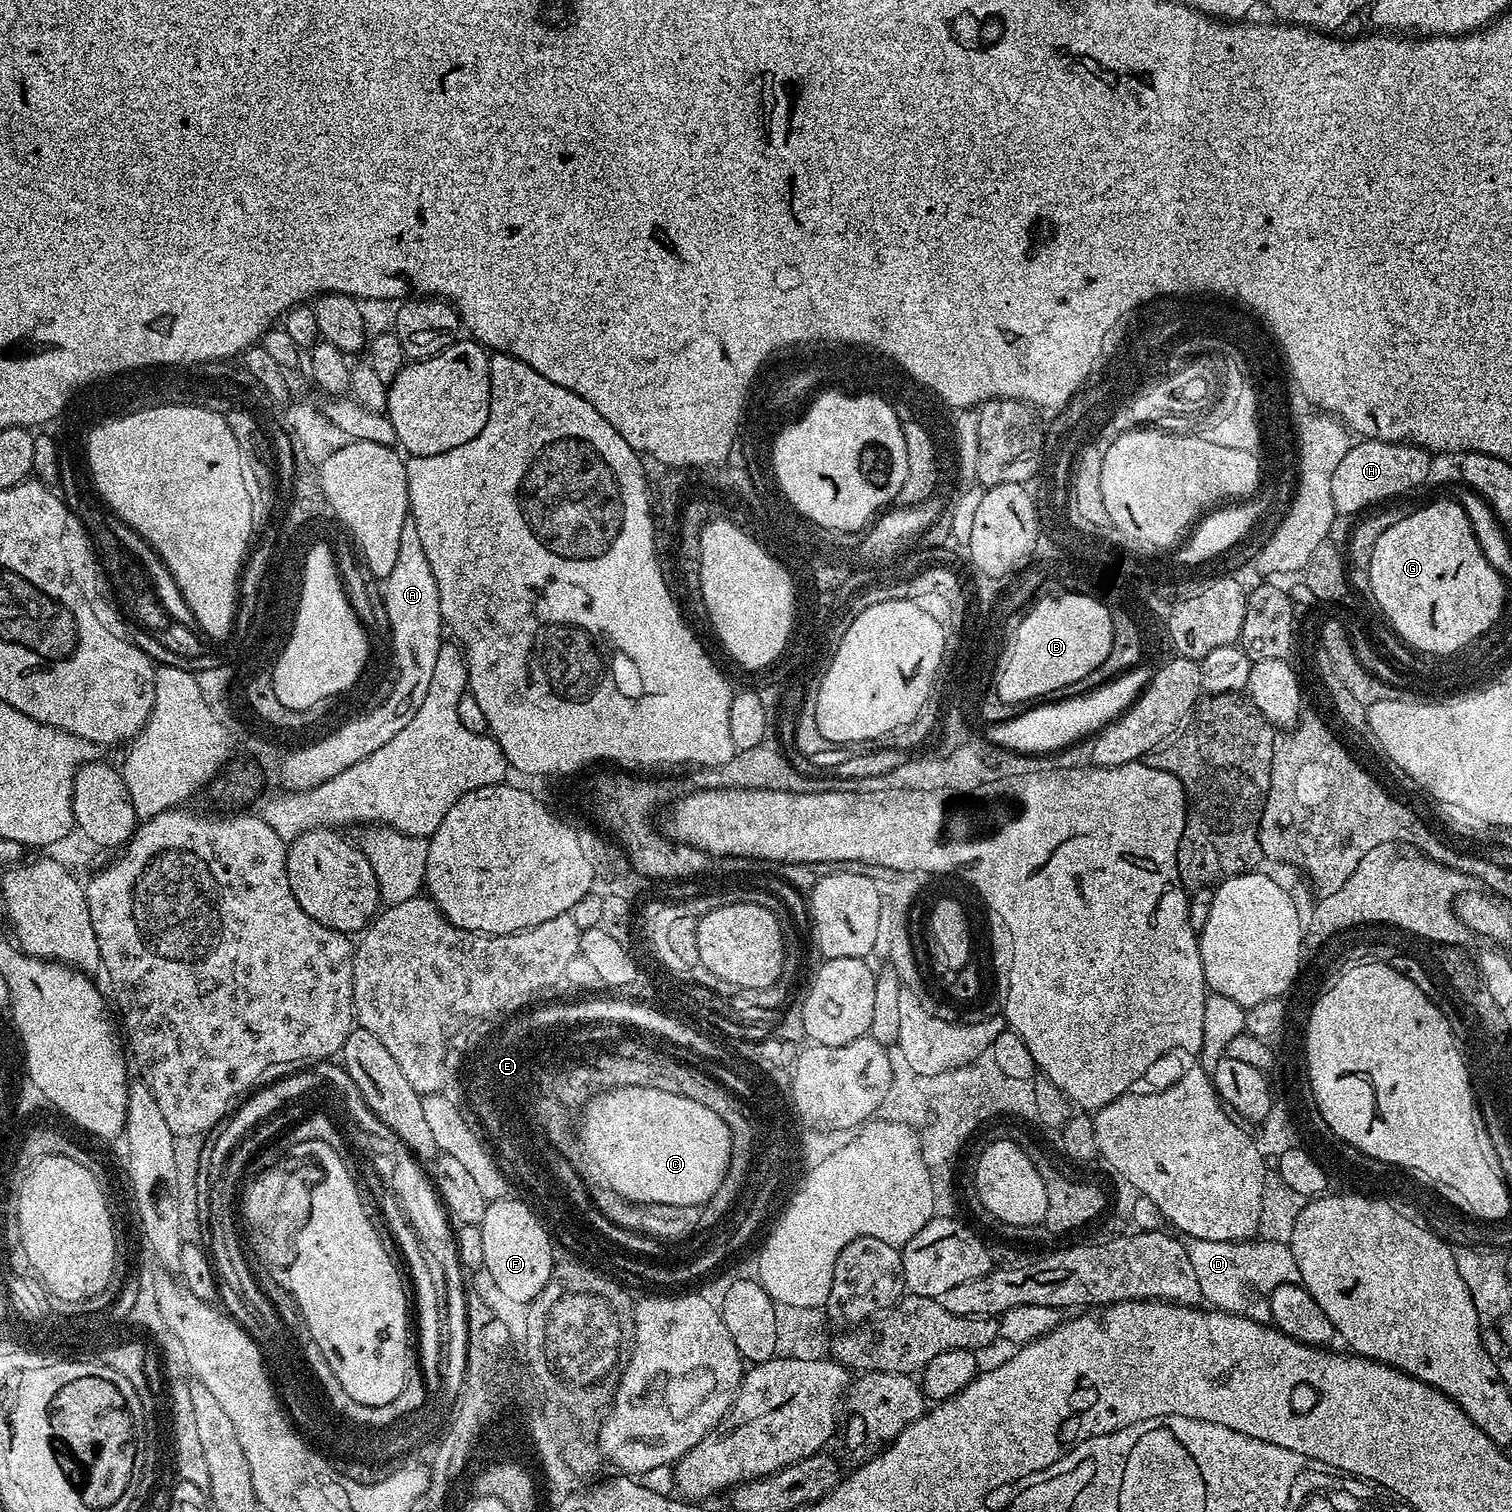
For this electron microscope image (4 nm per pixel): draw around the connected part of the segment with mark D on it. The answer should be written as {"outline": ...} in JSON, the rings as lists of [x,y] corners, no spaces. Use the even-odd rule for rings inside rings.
{"outline":[[[1184,1236],[1182,1242],[1198,1281],[1201,1299],[1217,1311],[1245,1315],[1251,1320],[1267,1323],[1271,1319],[1268,1303],[1260,1300],[1256,1304],[1252,1289],[1266,1296],[1280,1285],[1300,1283],[1301,1271],[1289,1243],[1261,1238],[1215,1242],[1193,1236]]]}

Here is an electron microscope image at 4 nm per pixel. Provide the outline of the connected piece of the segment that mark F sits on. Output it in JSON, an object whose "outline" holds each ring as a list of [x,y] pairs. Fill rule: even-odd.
{"outline":[[[512,1199],[491,1201],[479,1224],[482,1230],[483,1269],[494,1278],[498,1289],[502,1290],[506,1297],[529,1305],[552,1276],[553,1237],[545,1221],[523,1199]]]}

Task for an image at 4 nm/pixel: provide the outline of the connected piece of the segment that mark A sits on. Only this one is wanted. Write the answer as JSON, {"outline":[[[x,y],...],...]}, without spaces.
{"outline":[[[410,518],[402,526],[402,538],[398,541],[398,559],[394,561],[394,570],[390,570],[388,577],[383,580],[382,588],[384,588],[382,599],[388,604],[388,610],[383,615],[386,617],[389,630],[392,631],[392,656],[396,659],[396,681],[390,684],[388,688],[388,697],[386,698],[386,701],[388,701],[388,712],[386,712],[388,722],[386,722],[386,728],[392,728],[392,732],[397,734],[408,725],[410,718],[414,718],[414,714],[418,714],[418,706],[422,706],[422,704],[426,702],[426,690],[430,690],[430,677],[434,674],[434,666],[438,666],[438,650],[446,636],[444,615],[440,612],[440,603],[438,602],[438,582],[434,582],[434,570],[430,570],[430,561],[426,558],[422,541],[418,538],[418,526],[414,526],[414,522]]]}

